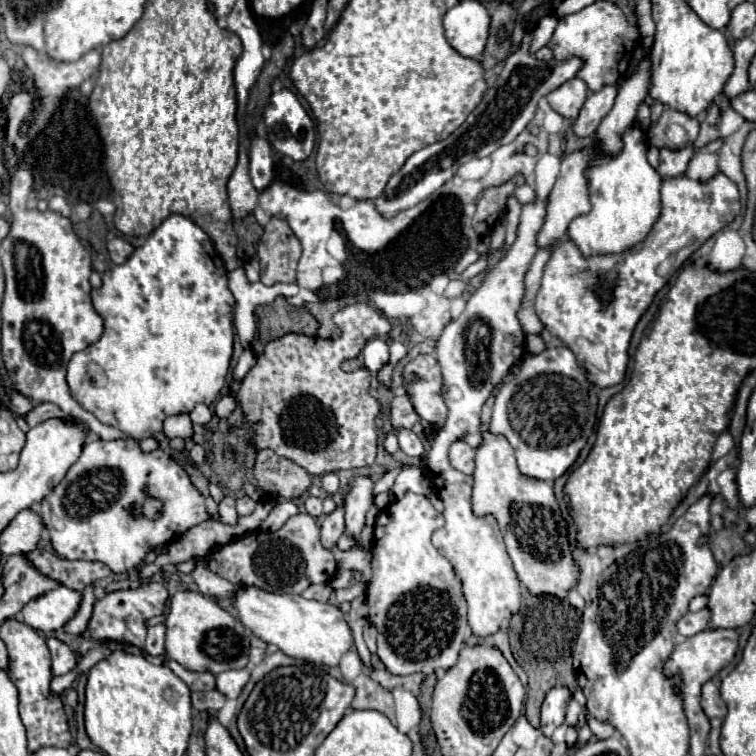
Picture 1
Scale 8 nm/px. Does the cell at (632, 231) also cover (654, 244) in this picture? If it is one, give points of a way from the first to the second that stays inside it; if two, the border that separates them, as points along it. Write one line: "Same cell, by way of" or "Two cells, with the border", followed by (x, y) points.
Two cells, with the border (600, 254), (617, 254), (632, 247), (635, 243), (645, 240), (649, 231), (653, 229), (653, 225), (657, 223), (661, 216), (661, 202)

